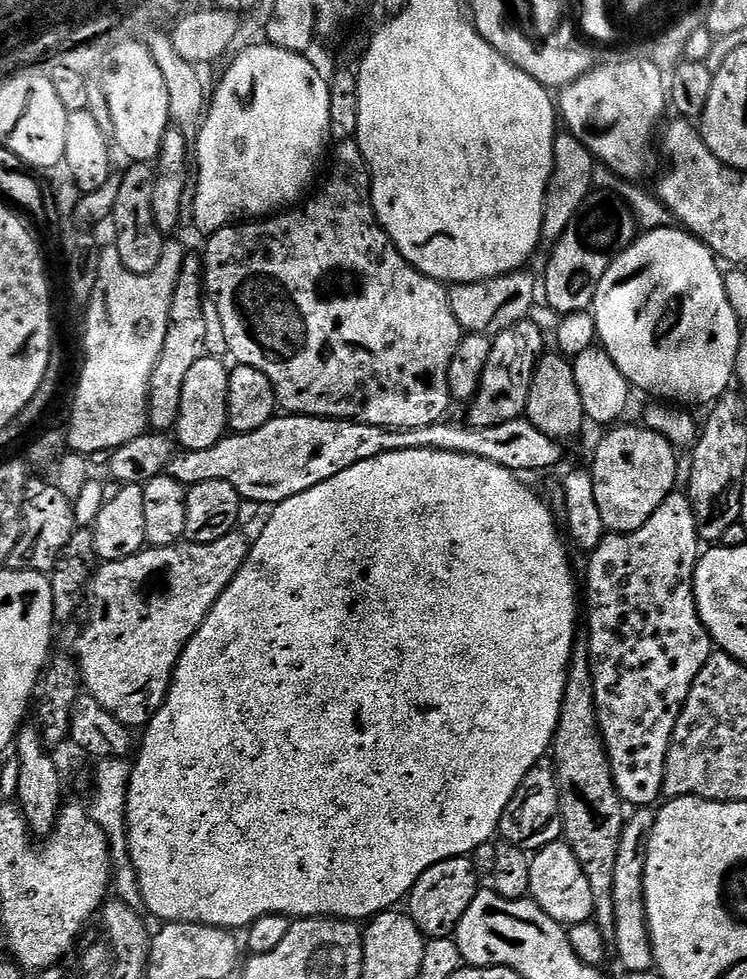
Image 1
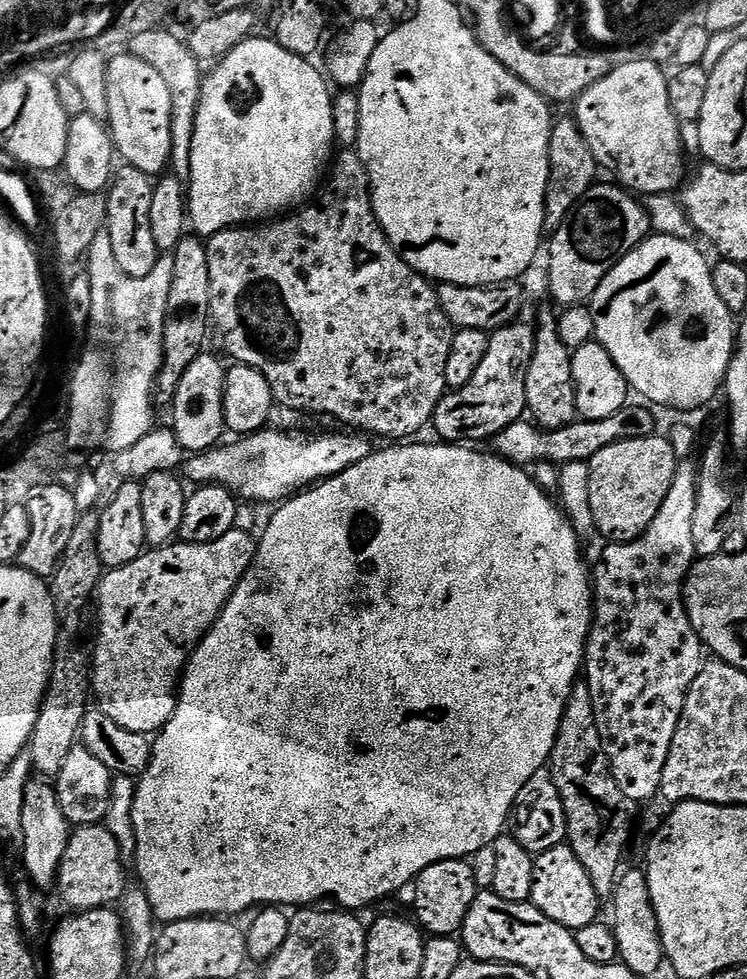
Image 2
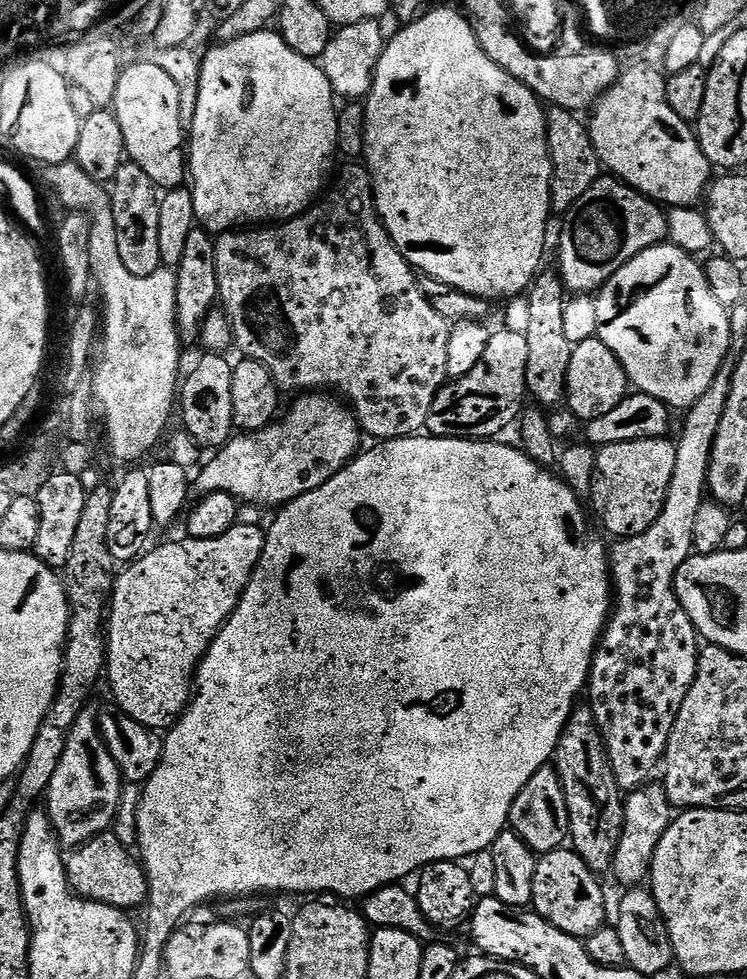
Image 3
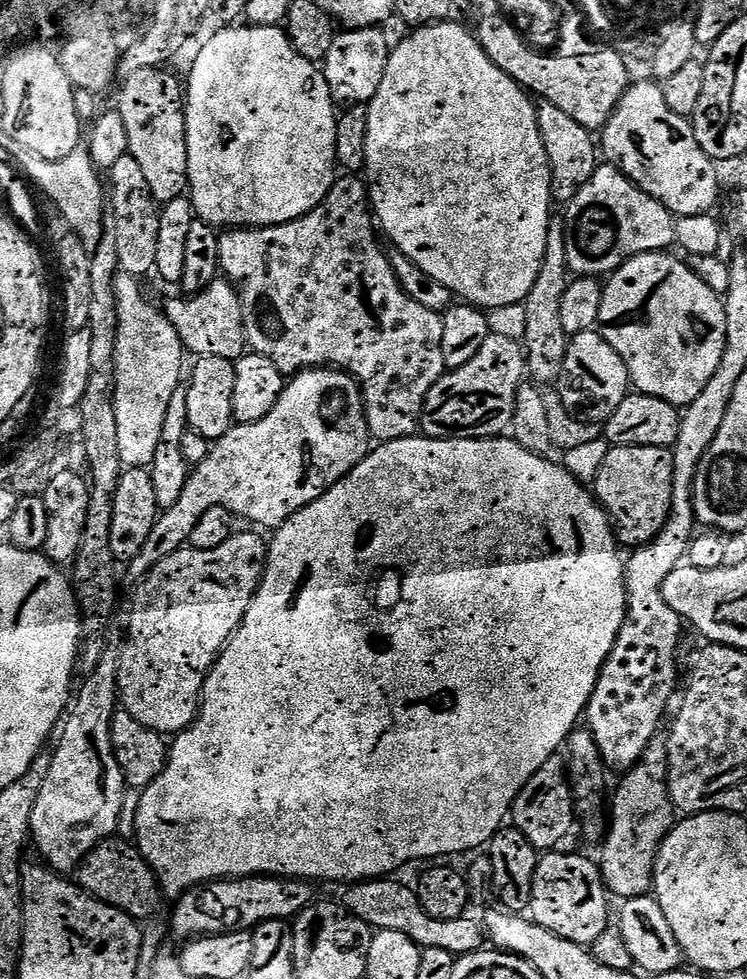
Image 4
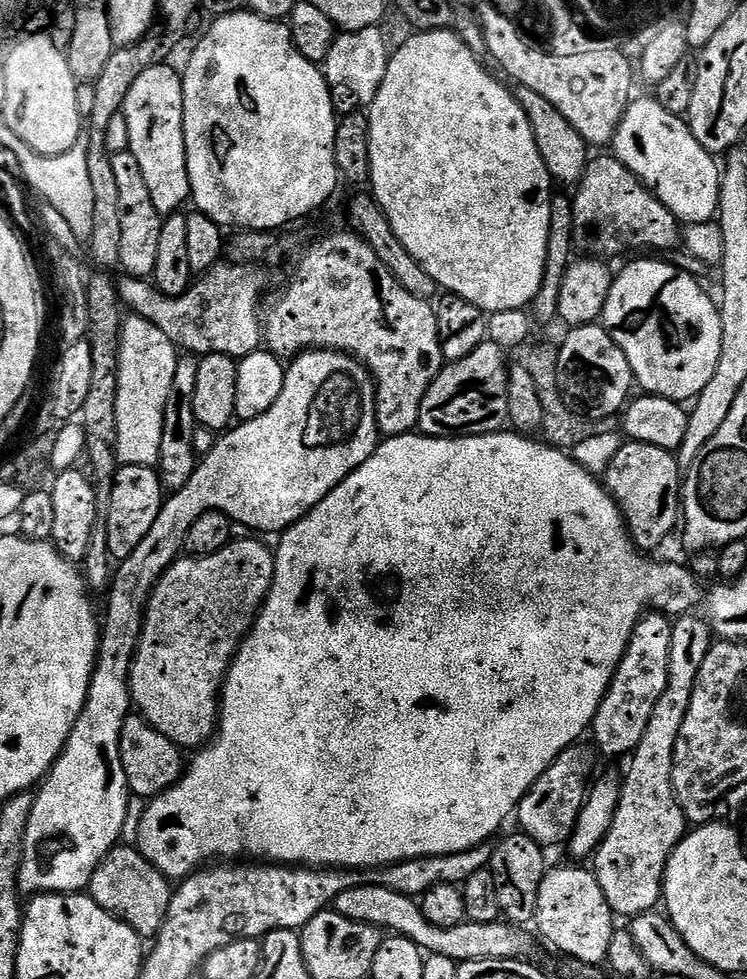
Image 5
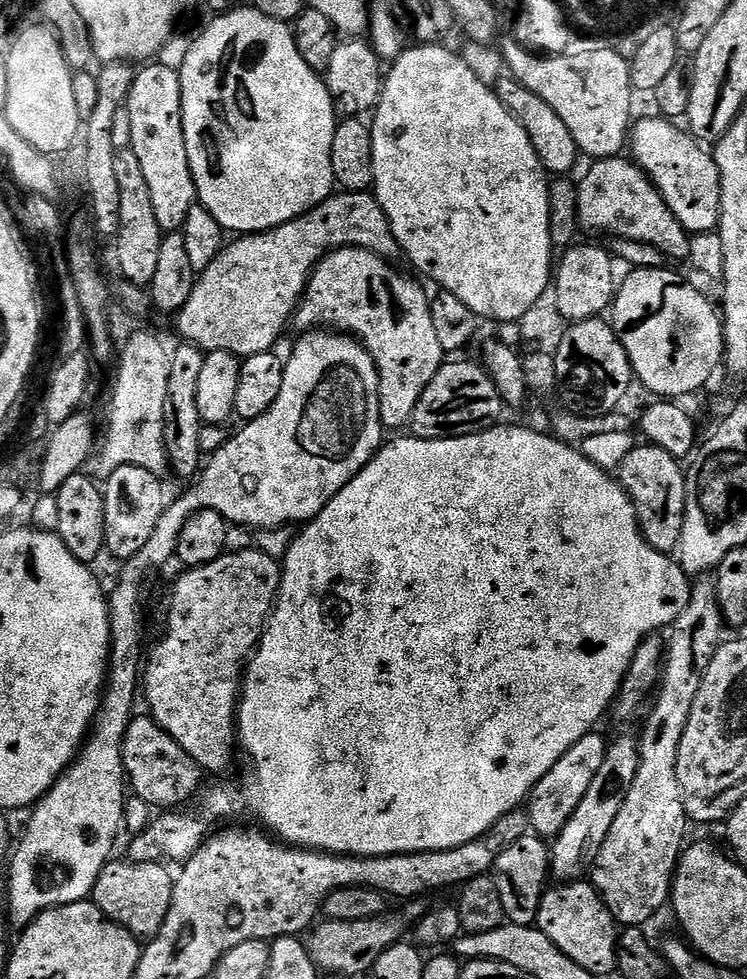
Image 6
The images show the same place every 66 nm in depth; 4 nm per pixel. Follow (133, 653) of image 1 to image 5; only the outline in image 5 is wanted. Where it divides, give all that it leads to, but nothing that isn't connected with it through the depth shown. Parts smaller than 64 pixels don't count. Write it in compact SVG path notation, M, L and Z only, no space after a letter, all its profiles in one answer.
M233 539L232 543L225 546L225 548L209 556L188 554L183 558L177 559L176 563L172 564L160 575L159 582L153 586L152 594L148 597L148 608L144 611L144 633L138 642L138 650L130 670L132 702L138 709L139 715L143 716L150 726L154 726L162 734L166 734L166 738L170 738L184 750L189 750L188 748L192 748L191 750L199 749L201 746L209 743L212 737L215 736L220 719L220 689L224 687L224 677L228 674L228 667L232 664L233 656L240 649L240 641L252 629L256 615L260 613L260 608L263 606L265 598L268 597L269 590L272 589L274 566L276 565L273 549L271 547L267 548L260 541L263 539L252 539L256 540Z

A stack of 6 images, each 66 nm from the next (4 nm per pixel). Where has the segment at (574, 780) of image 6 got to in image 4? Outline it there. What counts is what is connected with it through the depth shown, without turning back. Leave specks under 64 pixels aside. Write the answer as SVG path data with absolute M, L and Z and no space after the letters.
M557 754L549 758L526 782L526 786L516 795L510 813L511 823L538 850L556 850L572 832L574 799L572 785L566 771L566 760Z

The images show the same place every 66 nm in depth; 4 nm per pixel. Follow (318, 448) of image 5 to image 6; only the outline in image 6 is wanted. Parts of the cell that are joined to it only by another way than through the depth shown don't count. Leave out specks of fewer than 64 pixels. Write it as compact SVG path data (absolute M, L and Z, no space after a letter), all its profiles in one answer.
M312 330L301 336L304 337L292 348L292 357L287 357L282 390L278 390L274 406L270 406L266 414L247 421L237 436L229 435L227 442L207 457L195 481L196 488L186 489L173 504L171 501L165 507L162 518L158 518L158 526L154 526L154 534L150 534L146 546L142 546L134 558L123 561L121 568L124 569L121 570L116 585L110 588L108 596L110 650L100 708L84 741L84 747L77 752L72 765L57 778L56 785L31 809L32 817L24 828L24 837L21 838L20 845L15 845L10 856L12 865L8 868L6 919L13 929L27 928L48 908L88 900L102 870L113 855L116 835L121 835L122 832L126 799L122 742L129 722L134 719L132 707L136 704L136 696L138 700L142 665L146 660L144 583L155 568L162 567L168 559L171 561L175 557L176 539L182 532L182 526L201 508L214 509L224 516L229 525L245 524L248 528L256 528L255 530L271 530L313 520L376 457L385 443L386 432L380 423L380 375L374 358L359 340L335 330Z

